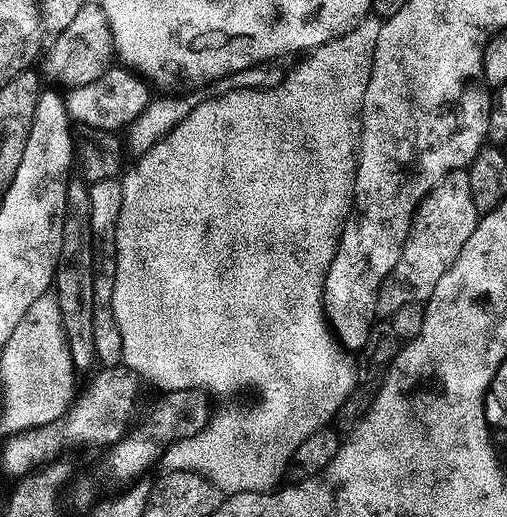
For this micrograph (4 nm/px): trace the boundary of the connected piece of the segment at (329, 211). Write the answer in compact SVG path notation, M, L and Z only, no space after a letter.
M375 16L362 18L357 26L350 28L350 32L315 46L299 59L301 62L277 86L269 84L262 90L226 90L217 93L217 98L197 101L191 112L171 132L162 136L150 152L139 155L133 161L136 163L127 167L128 175L126 170L122 178L122 212L118 212L116 225L112 311L118 330L122 332L123 365L130 367L145 381L172 382L168 384L176 388L195 388L209 395L248 393L256 397L248 398L237 406L224 406L217 414L215 411L193 438L179 438L162 455L162 462L168 470L197 470L228 494L277 489L289 473L298 444L302 444L310 432L325 429L335 419L343 402L356 390L358 366L353 355L330 329L324 312L324 285L326 272L330 272L334 252L340 243L344 221L352 213L360 105L362 96L366 96L366 84L370 84L370 68L374 44L378 44L380 23L381 19Z

